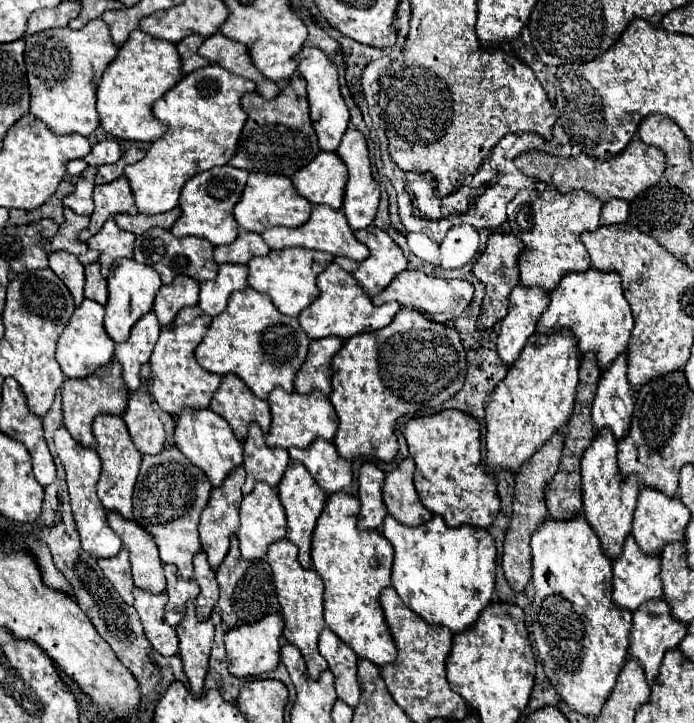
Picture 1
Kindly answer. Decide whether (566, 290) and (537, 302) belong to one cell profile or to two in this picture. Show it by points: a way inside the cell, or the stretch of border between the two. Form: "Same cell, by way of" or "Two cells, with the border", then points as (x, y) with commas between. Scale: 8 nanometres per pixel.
Two cells, with the border (536, 332), (537, 323), (539, 322), (539, 319), (541, 318), (543, 311), (547, 309), (550, 303), (549, 293)

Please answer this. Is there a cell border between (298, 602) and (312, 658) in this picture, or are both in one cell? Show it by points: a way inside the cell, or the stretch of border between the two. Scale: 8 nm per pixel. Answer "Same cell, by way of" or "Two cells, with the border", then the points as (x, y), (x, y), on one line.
Same cell, by way of (309, 629)

